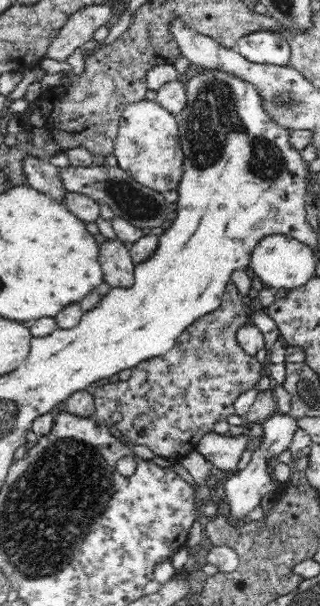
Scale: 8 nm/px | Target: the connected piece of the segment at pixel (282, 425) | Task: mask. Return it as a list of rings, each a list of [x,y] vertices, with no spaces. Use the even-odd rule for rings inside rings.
[[[272,415],[265,423],[262,424],[264,431],[262,434],[262,441],[258,448],[251,454],[251,459],[247,466],[239,470],[235,475],[223,484],[223,489],[226,495],[226,500],[230,505],[231,518],[246,518],[247,514],[261,504],[262,497],[268,493],[277,493],[278,488],[282,486],[274,476],[269,468],[272,462],[276,464],[282,452],[289,448],[295,431],[298,429],[297,419],[288,415]]]

